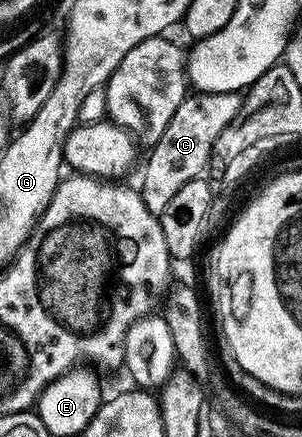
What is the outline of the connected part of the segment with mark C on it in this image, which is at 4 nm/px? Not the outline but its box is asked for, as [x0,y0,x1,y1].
[141,92,244,215]

